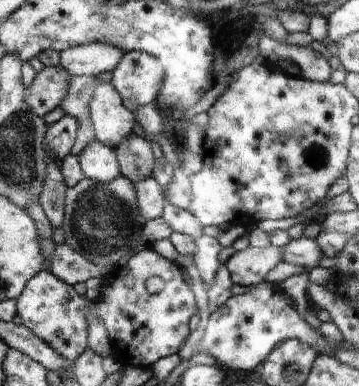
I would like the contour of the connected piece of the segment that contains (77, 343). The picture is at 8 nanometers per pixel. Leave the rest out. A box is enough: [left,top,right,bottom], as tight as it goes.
[17,269,90,361]

